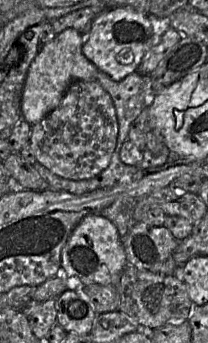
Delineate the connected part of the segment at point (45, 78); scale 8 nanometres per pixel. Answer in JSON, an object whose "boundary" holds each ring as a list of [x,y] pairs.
{"boundary":[[[68,28],[57,34],[51,41],[41,45],[32,61],[25,79],[22,98],[22,119],[34,125],[55,109],[66,90],[74,81],[95,81],[98,68],[82,52],[84,37],[81,32]]]}

